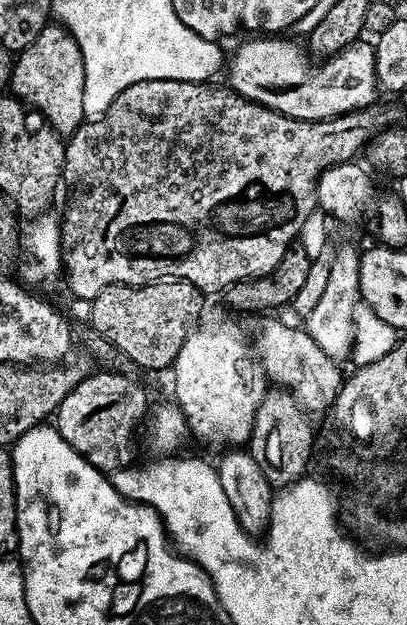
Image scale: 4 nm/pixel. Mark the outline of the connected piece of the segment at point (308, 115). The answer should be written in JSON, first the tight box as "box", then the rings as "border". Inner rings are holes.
{"box":[226,36,378,122],"border":[[[256,36],[253,42],[244,42],[236,50],[236,55],[229,57],[226,62],[228,70],[227,85],[243,98],[268,106],[298,120],[307,122],[321,122],[327,118],[337,118],[364,106],[370,106],[378,98],[378,83],[376,81],[376,48],[371,41],[357,40],[336,51],[327,59],[325,66],[316,67],[313,59],[306,53],[305,47],[300,46],[288,36]]]}

